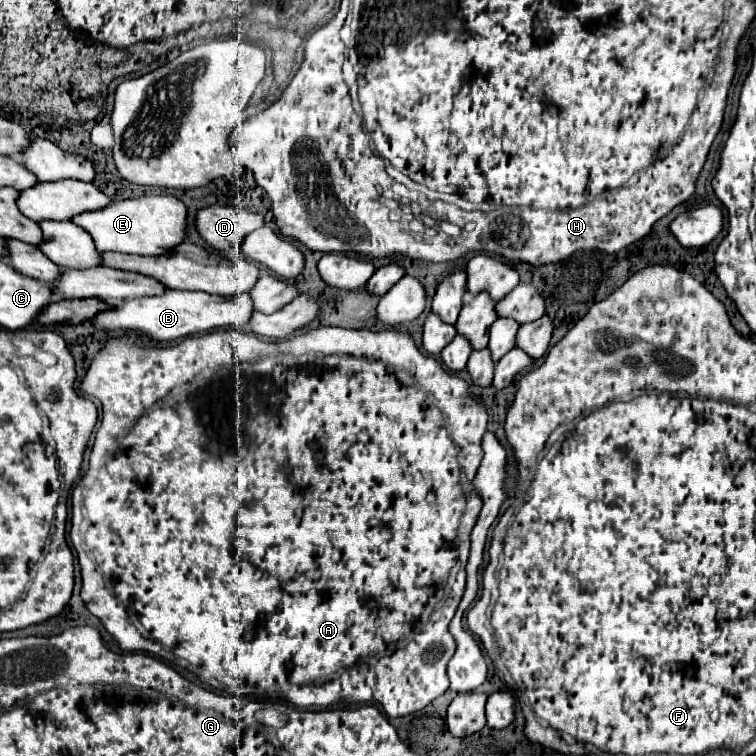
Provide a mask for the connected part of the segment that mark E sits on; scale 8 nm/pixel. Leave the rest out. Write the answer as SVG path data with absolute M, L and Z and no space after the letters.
M152 195L126 201L114 201L96 213L82 213L72 221L86 229L98 251L116 251L126 255L162 255L186 239L186 205L172 195Z

